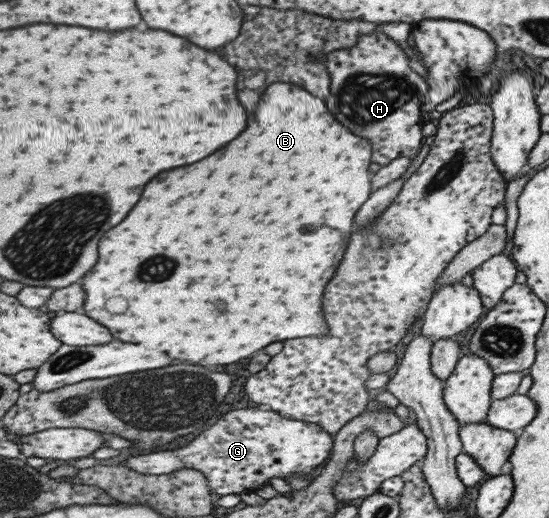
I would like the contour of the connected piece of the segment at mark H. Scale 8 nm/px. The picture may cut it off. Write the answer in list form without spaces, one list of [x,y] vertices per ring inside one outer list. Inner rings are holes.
[[[377,32],[361,35],[351,48],[334,50],[327,54],[326,67],[329,71],[331,94],[325,100],[327,108],[335,114],[337,122],[349,128],[353,134],[371,140],[373,144],[373,162],[385,166],[396,158],[414,158],[426,143],[423,138],[423,106],[422,98],[428,91],[427,81],[415,73],[409,65],[408,53],[395,40]]]

